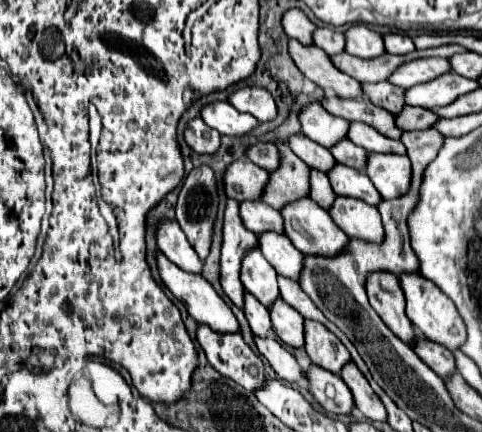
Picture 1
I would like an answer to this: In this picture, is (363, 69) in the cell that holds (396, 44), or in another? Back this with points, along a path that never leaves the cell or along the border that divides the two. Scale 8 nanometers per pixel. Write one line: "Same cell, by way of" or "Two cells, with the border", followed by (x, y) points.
Two cells, with the border (386, 53), (394, 55), (405, 55), (409, 52), (414, 52), (416, 49)

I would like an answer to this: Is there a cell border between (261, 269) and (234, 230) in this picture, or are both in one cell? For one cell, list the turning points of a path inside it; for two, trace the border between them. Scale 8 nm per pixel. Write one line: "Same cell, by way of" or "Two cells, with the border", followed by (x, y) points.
Two cells, with the border (246, 291), (244, 289), (242, 280), (240, 279), (241, 260), (243, 259), (245, 252), (250, 251), (251, 248), (258, 248)

